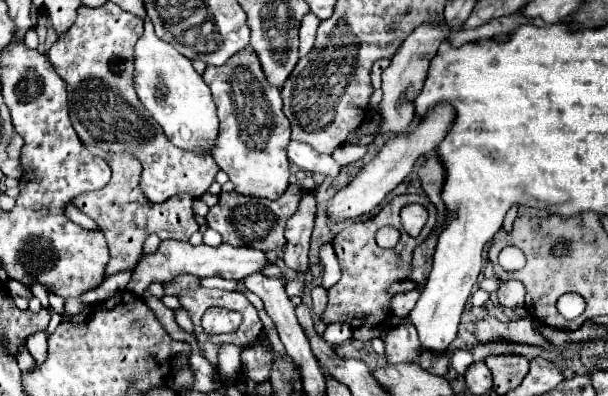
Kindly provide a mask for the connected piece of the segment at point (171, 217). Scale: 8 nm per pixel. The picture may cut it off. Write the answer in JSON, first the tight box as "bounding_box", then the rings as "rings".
{"bounding_box":[74,153,198,275],"rings":[[[114,153],[110,155],[110,167],[112,167],[112,179],[106,187],[90,193],[82,193],[80,197],[74,197],[74,205],[86,213],[90,219],[94,219],[104,233],[108,247],[110,247],[110,261],[106,265],[106,275],[114,275],[120,271],[130,271],[134,269],[140,253],[144,239],[150,233],[156,233],[160,239],[178,239],[178,241],[188,241],[194,231],[198,231],[198,223],[192,213],[192,197],[182,193],[174,195],[172,199],[164,203],[150,203],[144,199],[144,195],[138,189],[138,177],[140,177],[140,163],[136,157],[128,153]]]}

